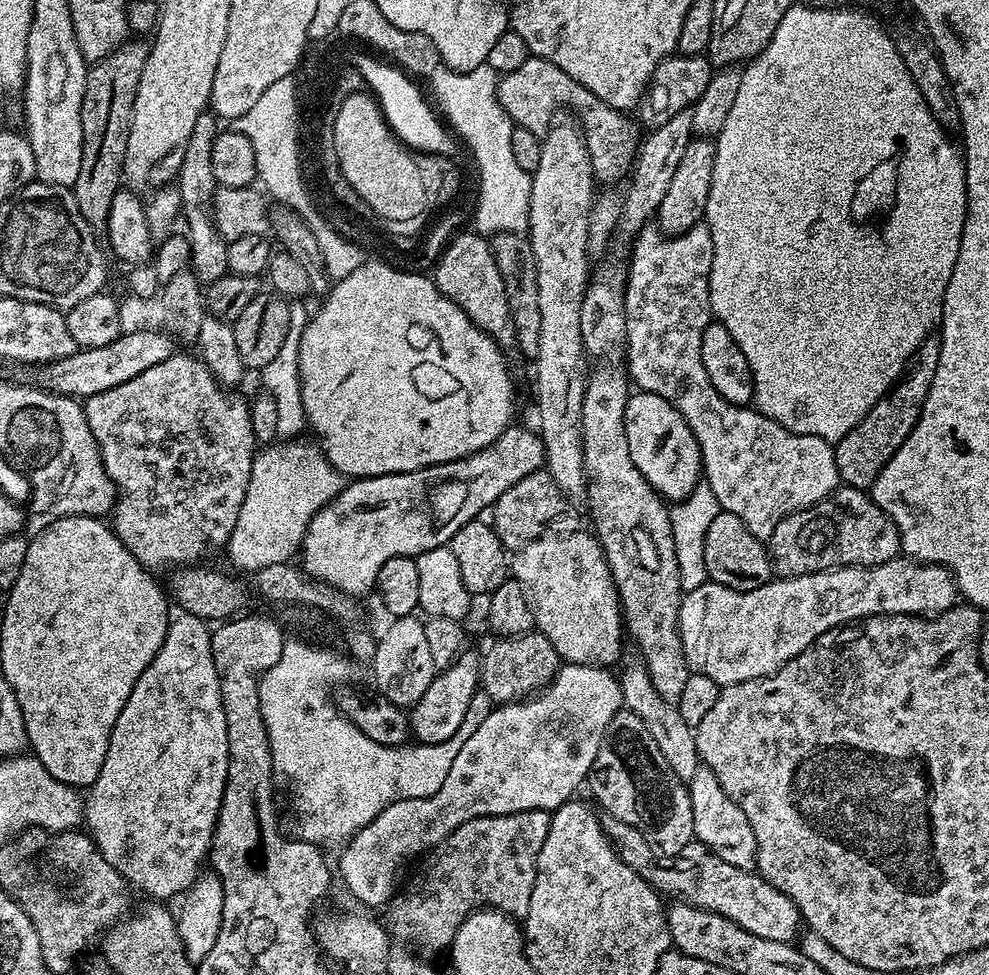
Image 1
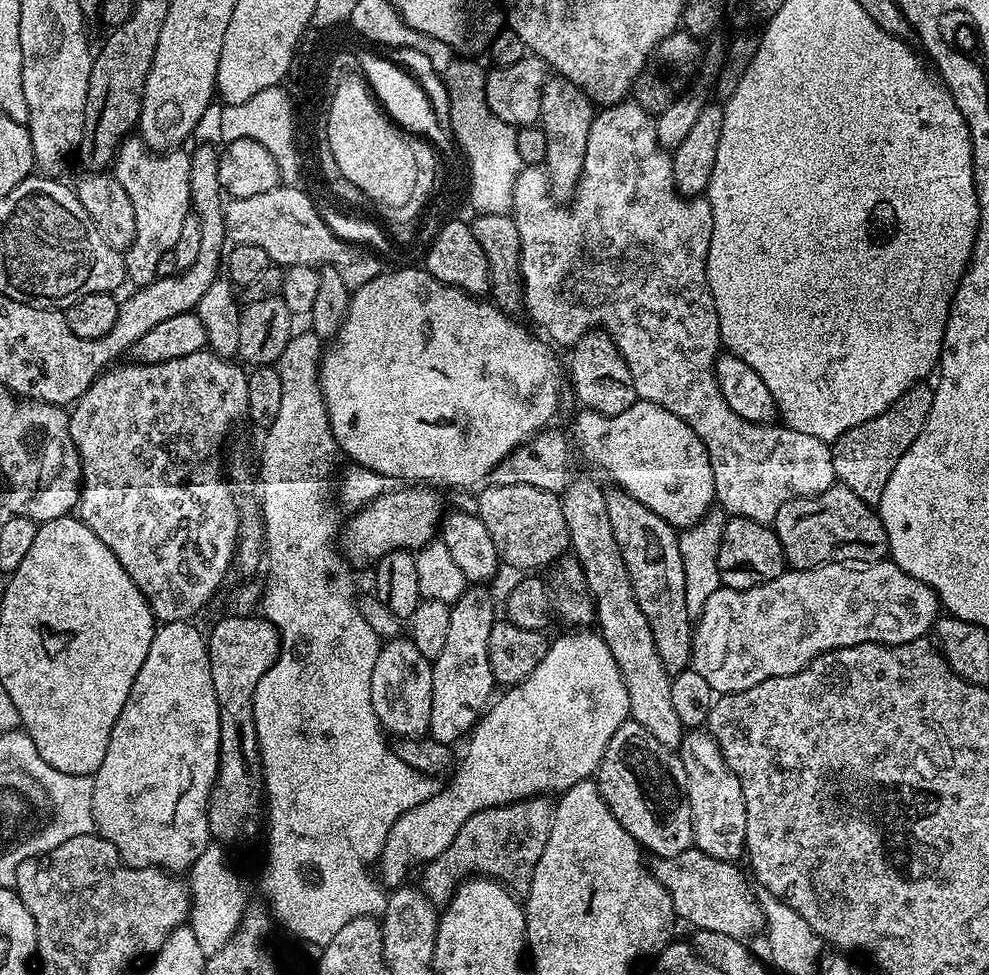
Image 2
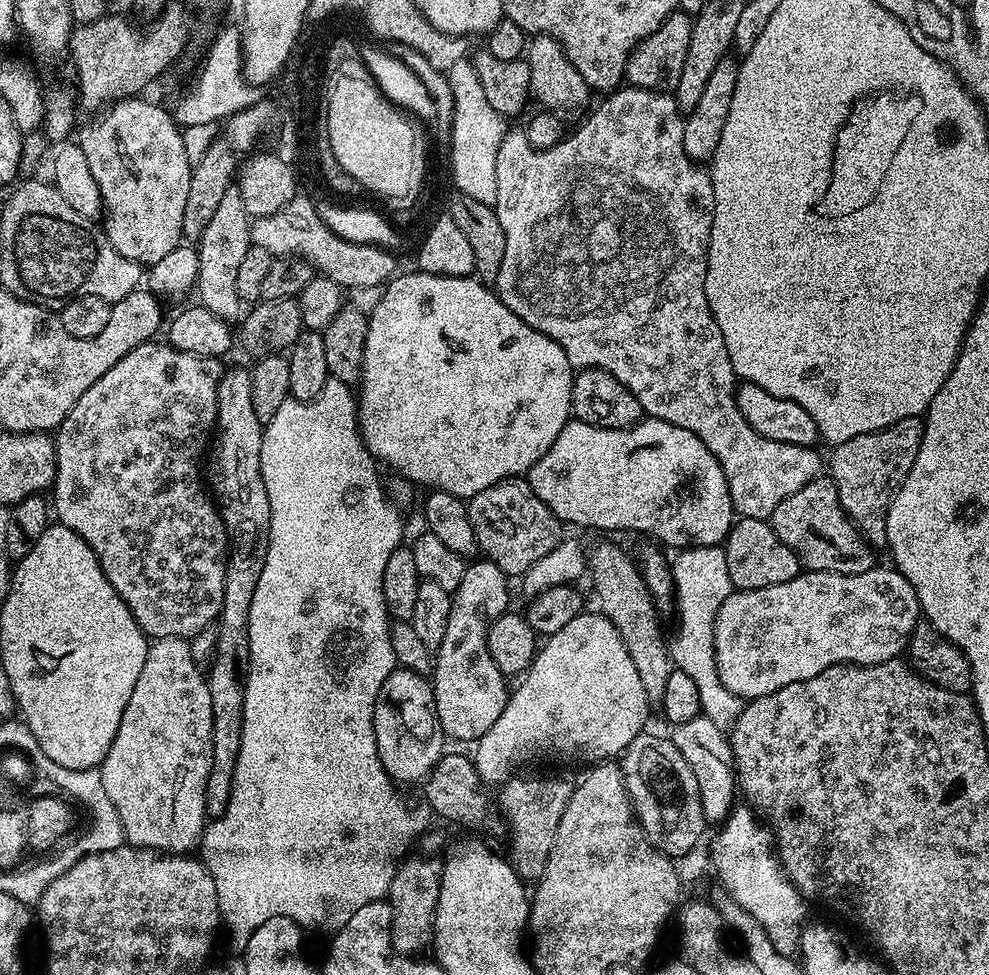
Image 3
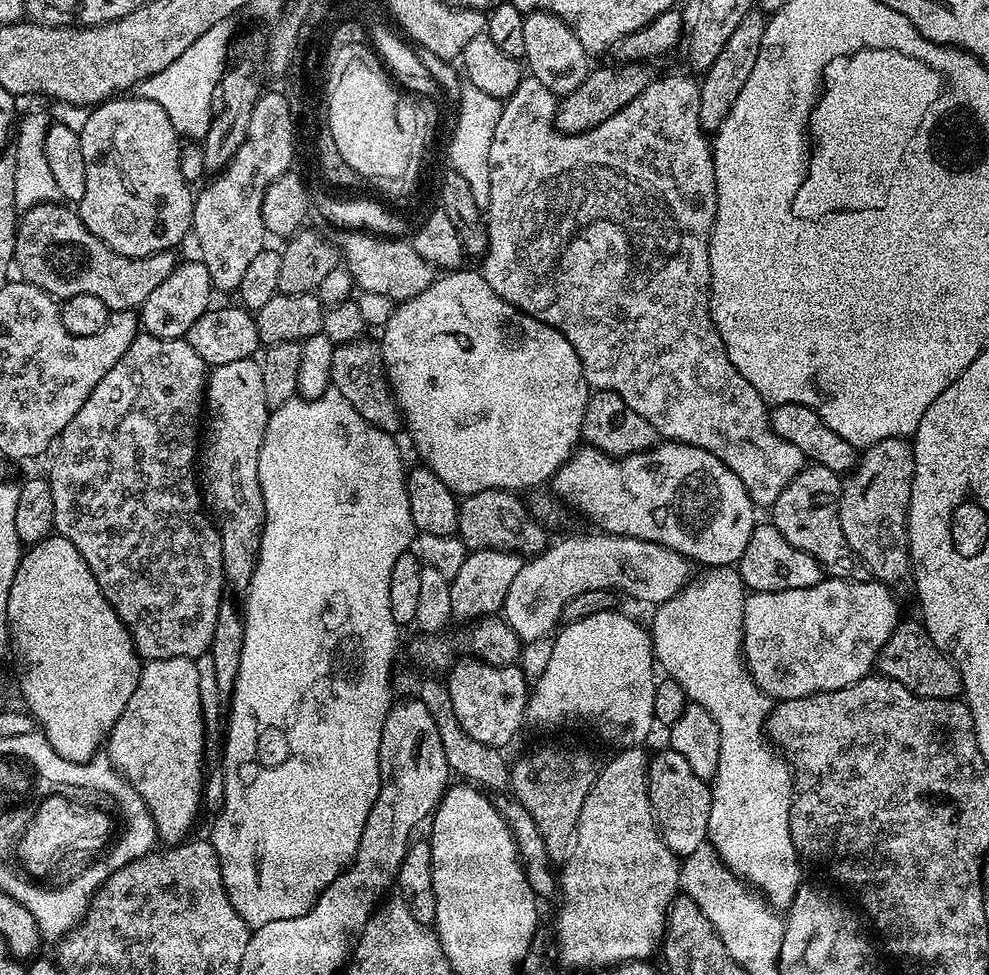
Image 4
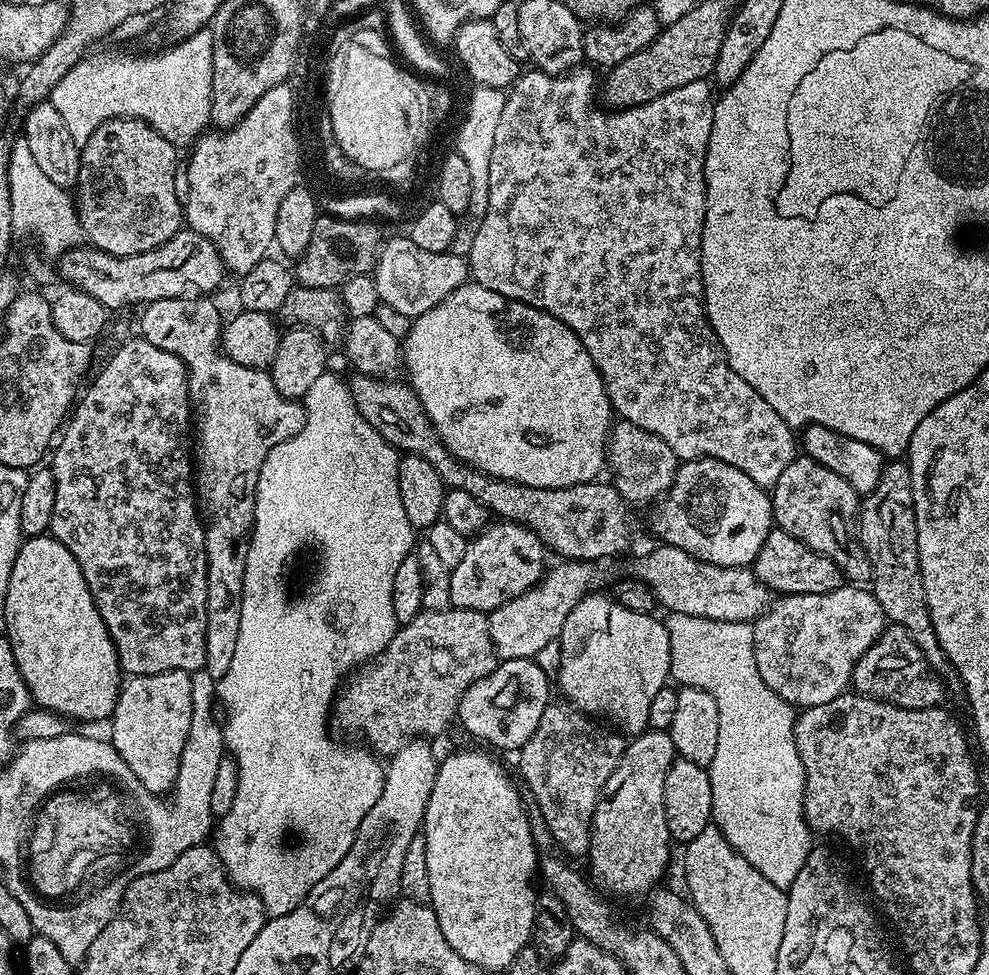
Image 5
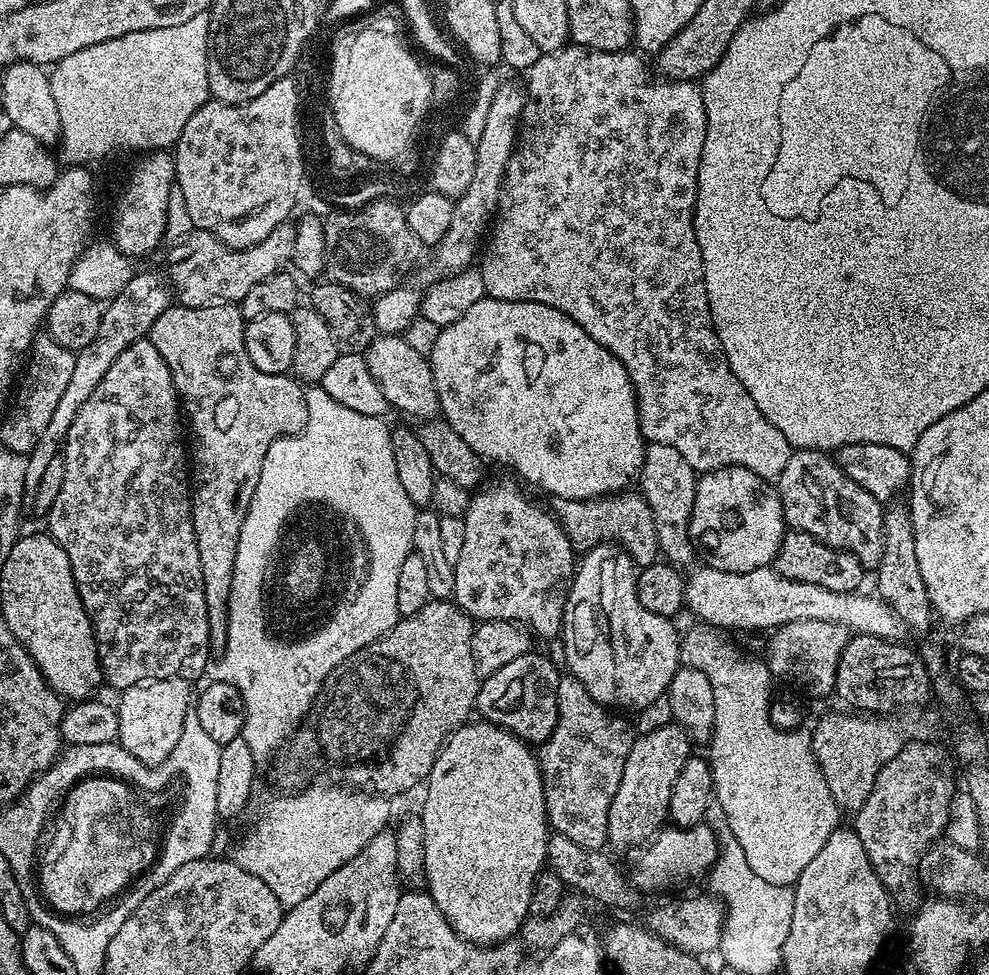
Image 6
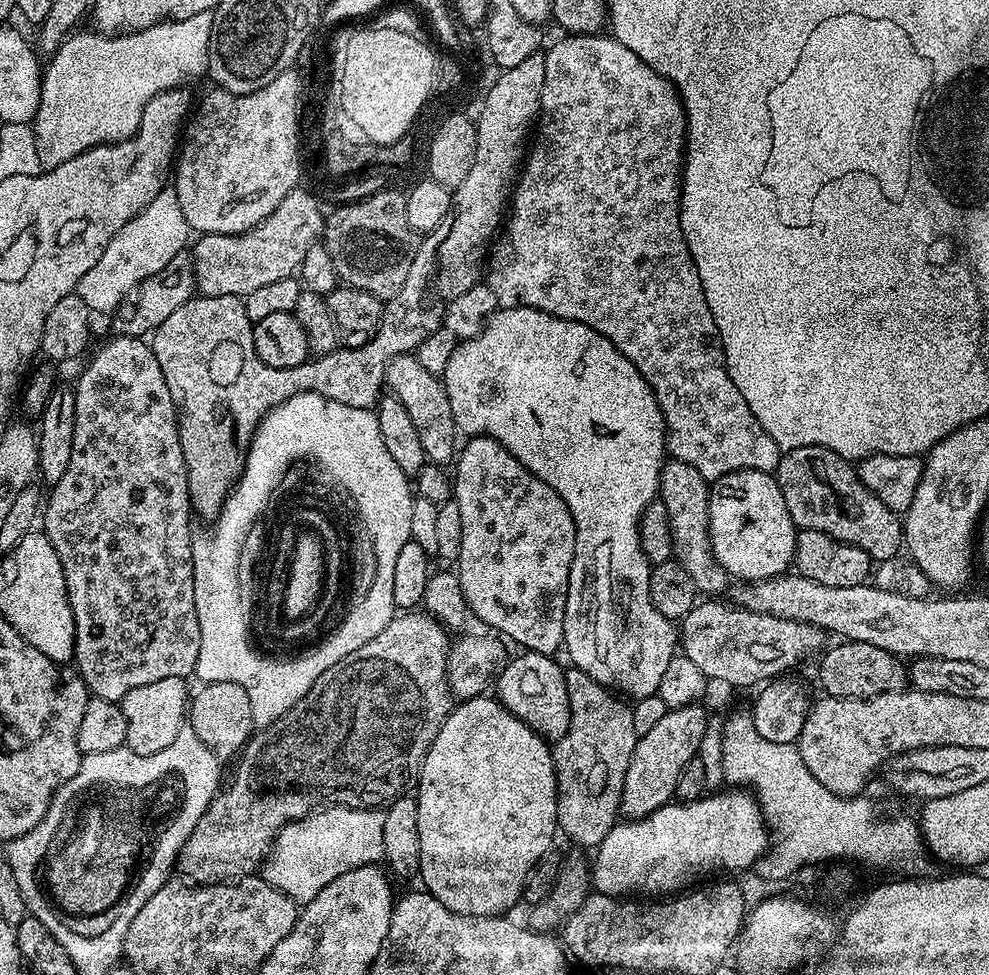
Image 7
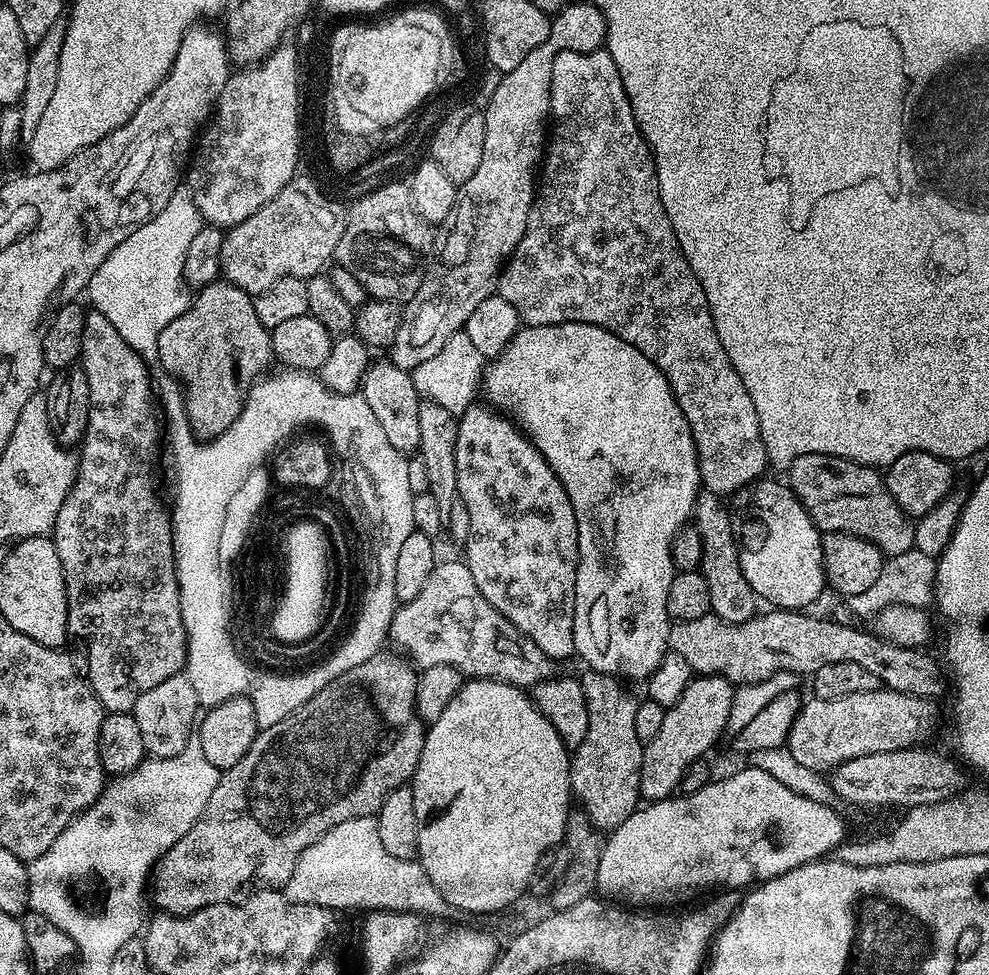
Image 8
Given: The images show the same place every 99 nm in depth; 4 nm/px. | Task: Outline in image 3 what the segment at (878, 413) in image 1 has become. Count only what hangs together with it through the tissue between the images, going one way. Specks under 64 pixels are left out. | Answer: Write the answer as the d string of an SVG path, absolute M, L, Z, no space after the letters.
M911 416L902 418L882 430L874 430L870 434L858 434L858 438L850 438L850 442L842 442L831 449L830 475L832 483L838 490L840 505L869 545L887 545L888 507L906 474L910 474L910 466L914 466L918 446L922 446L923 433L923 419Z

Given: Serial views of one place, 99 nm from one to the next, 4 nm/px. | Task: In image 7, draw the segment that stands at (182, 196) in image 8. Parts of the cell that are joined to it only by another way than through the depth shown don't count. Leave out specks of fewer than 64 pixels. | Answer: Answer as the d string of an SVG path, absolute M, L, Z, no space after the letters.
M165 186L156 195L150 207L145 208L136 219L130 221L113 238L102 258L90 270L86 270L86 274L80 279L79 296L93 313L115 313L121 307L120 300L126 299L128 295L129 299L145 280L161 275L168 263L179 252L185 251L184 243L187 242L188 236L190 237L190 229L182 212L182 206L175 191Z

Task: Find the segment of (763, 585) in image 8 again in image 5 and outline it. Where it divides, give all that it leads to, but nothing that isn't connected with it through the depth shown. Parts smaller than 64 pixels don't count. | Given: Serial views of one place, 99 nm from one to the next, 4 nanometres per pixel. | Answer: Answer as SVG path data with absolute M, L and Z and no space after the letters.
M712 456L688 458L676 470L673 488L655 505L652 532L657 541L686 550L701 564L747 568L772 532L772 498L742 470Z

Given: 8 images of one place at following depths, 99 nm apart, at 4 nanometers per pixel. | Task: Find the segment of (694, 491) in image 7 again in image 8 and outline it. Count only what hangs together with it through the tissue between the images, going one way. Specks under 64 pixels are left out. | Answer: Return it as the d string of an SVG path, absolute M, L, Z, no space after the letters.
M707 490L696 498L694 527L704 543L704 556L698 571L704 576L709 587L709 606L711 614L724 619L728 624L744 623L758 612L756 591L746 582L746 574L738 562L736 536L732 533L732 522L727 507L723 508L721 497Z

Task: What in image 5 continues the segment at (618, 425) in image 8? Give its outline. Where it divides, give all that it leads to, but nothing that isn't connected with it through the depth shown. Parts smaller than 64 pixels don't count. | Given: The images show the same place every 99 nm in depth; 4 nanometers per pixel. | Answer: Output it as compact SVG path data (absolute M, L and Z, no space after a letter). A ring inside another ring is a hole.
M475 282L463 284L445 300L438 302L438 306L426 310L426 314L412 320L412 328L402 340L402 364L406 372L408 368L407 383L421 400L441 442L448 448L449 454L457 456L462 463L495 479L534 484L538 487L570 487L573 484L595 481L600 476L599 472L606 468L606 445L608 433L611 432L614 423L614 409L604 379L598 366L594 366L594 358L590 358L586 346L582 346L578 334L574 334L570 326L566 326L549 312L511 300L494 290L486 290L486 286ZM589 594L580 600L578 606L570 610L560 631L560 692L564 695L561 697L581 712L593 718L603 718L621 733L635 738L648 728L648 711L650 702L654 702L654 694L658 694L658 690L666 687L670 680L668 626L663 619L655 620L655 615L631 612L607 595L596 595Z

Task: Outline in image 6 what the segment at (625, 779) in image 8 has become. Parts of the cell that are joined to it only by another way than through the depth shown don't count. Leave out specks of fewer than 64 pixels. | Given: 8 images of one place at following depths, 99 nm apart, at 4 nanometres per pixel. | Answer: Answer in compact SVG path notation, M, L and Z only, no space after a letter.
M561 675L556 691L556 725L547 742L539 745L538 759L551 831L565 835L582 847L603 849L608 844L610 802L614 802L614 794L618 794L618 782L622 782L622 770L626 770L626 758L630 758L634 739L633 725L620 716L623 715L613 714L594 702L578 678Z

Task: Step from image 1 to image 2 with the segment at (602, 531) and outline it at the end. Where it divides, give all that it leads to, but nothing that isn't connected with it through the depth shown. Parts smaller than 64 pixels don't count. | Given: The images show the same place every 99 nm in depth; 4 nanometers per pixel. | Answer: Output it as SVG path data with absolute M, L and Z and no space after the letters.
M612 490L606 495L606 510L610 514L610 526L614 526L614 538L622 550L630 582L634 586L634 598L650 622L654 634L654 646L658 646L658 658L669 674L683 672L692 663L692 634L694 616L686 606L686 570L682 570L682 554L677 529L668 524L654 510L642 506L623 490Z

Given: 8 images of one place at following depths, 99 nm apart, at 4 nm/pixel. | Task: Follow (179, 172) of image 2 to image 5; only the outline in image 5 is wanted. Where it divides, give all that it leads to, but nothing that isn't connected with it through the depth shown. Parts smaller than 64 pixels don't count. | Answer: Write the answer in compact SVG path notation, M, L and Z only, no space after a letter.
M116 117L107 120L90 136L87 142L81 147L79 182L76 187L75 204L77 206L79 225L82 227L87 243L97 251L109 253L112 256L126 257L138 253L145 253L146 250L156 249L166 243L174 233L181 229L183 223L183 203L180 203L174 188L175 173L180 165L178 150L166 138L158 134L144 120L130 119L128 117Z

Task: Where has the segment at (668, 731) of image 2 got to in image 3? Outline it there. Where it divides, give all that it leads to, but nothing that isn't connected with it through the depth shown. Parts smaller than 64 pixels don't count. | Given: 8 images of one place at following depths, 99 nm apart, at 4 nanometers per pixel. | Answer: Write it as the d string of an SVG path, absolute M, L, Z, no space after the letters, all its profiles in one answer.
M600 544L586 556L586 568L592 572L592 588L596 591L599 611L622 634L622 642L638 666L638 678L642 678L642 687L646 690L649 705L659 705L662 694L666 691L666 678L673 670L671 656L665 637L660 637L661 613L656 611L656 602L646 586L637 561L632 560L616 544Z

